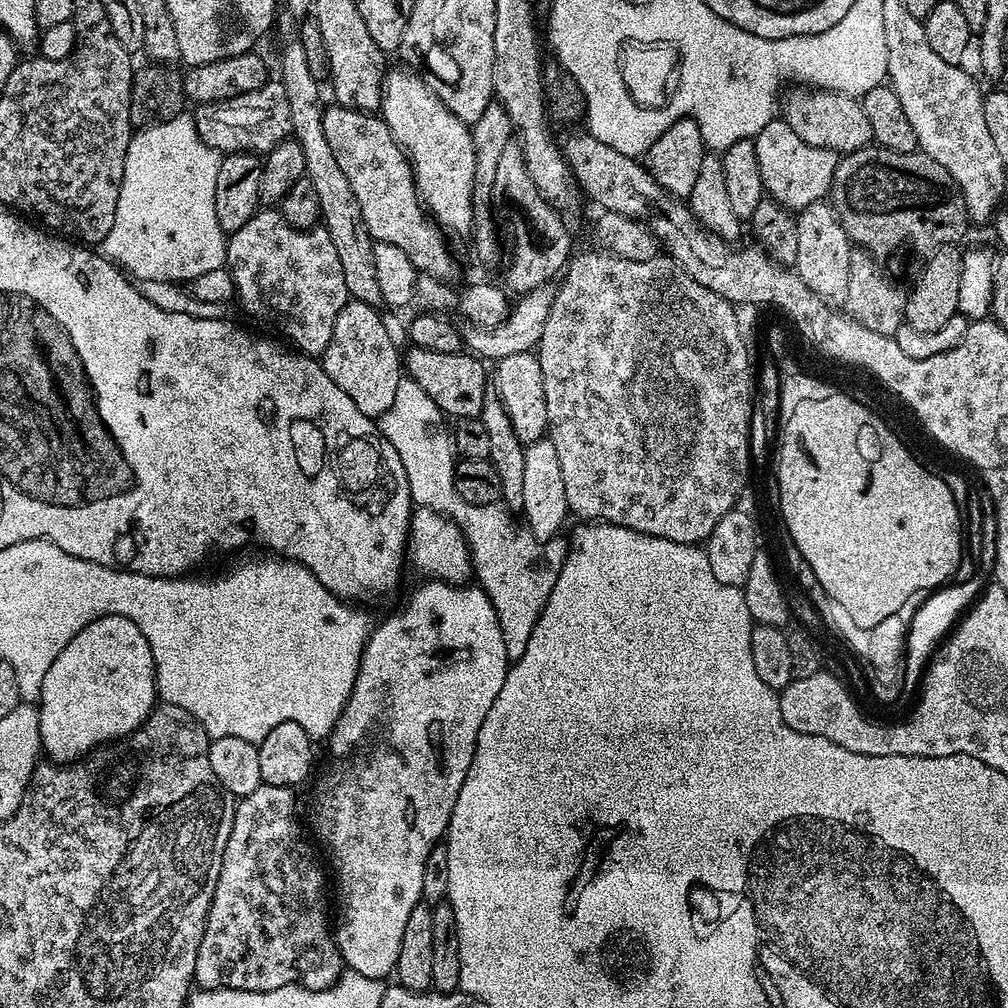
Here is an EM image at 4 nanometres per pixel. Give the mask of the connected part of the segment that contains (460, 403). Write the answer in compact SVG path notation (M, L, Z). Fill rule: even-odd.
M409 347L406 352L406 372L411 379L418 382L418 386L422 386L422 390L426 390L426 394L430 394L430 398L434 398L434 402L443 410L445 417L455 418L456 420L465 420L466 418L479 417L480 411L484 409L484 399L486 398L486 390L490 387L490 372L484 369L486 366L483 359L477 358L472 354L438 354L435 350L422 350L421 348Z

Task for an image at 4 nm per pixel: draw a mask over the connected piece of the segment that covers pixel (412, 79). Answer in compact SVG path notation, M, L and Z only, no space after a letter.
M396 68L393 72L391 69L384 77L382 119L412 165L416 193L420 195L425 209L445 233L467 237L472 231L472 195L476 185L471 127L463 124L429 90L422 76L404 68Z

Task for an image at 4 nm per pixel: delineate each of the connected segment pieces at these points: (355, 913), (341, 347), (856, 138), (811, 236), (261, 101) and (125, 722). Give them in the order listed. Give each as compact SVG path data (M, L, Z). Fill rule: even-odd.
M429 579L408 601L401 612L388 616L373 627L360 663L360 673L354 682L354 690L332 728L332 734L326 747L332 751L336 761L328 768L328 773L321 778L320 797L316 800L316 832L328 851L328 860L336 871L336 884L340 887L340 921L335 921L334 935L340 947L340 957L351 971L362 974L374 982L380 982L383 976L391 977L395 973L398 962L398 950L401 949L402 934L405 933L406 922L410 912L422 900L422 866L426 866L426 858L430 858L430 850L445 839L450 814L454 810L454 802L458 802L458 790L462 790L462 782L466 782L466 770L470 770L470 762L474 758L474 746L478 742L478 730L482 730L482 722L486 722L486 714L490 706L494 706L494 698L498 698L498 690L502 690L502 682L506 682L506 674L510 661L506 654L506 642L502 642L502 626L498 626L498 614L490 602L490 598L479 586L463 584L445 584L443 580ZM356 740L368 740L356 752ZM384 740L401 740L396 749L388 748Z
M349 299L334 322L334 334L330 334L330 346L326 346L322 363L326 374L350 394L350 402L362 410L362 414L378 418L394 403L394 393L402 379L402 352L396 349L384 320L377 309L362 301Z
M796 90L788 102L783 103L782 116L788 125L802 138L802 142L810 142L810 146L829 148L837 154L857 152L869 147L872 140L870 122L866 119L866 110L859 99L842 96L838 92L823 90Z
M820 201L806 206L795 217L798 250L794 271L802 282L824 301L832 306L843 305L846 286L850 282L850 254L854 247L846 230L840 225L831 203Z
M279 82L263 84L258 90L250 90L250 94L238 94L238 98L199 105L195 111L196 129L202 142L221 154L266 154L292 136L290 98L286 98L284 85Z
M103 616L82 629L54 658L46 679L42 681L40 710L40 746L43 755L57 764L71 764L93 750L131 734L140 727L158 703L156 694L156 666L150 654L146 634L121 616Z

